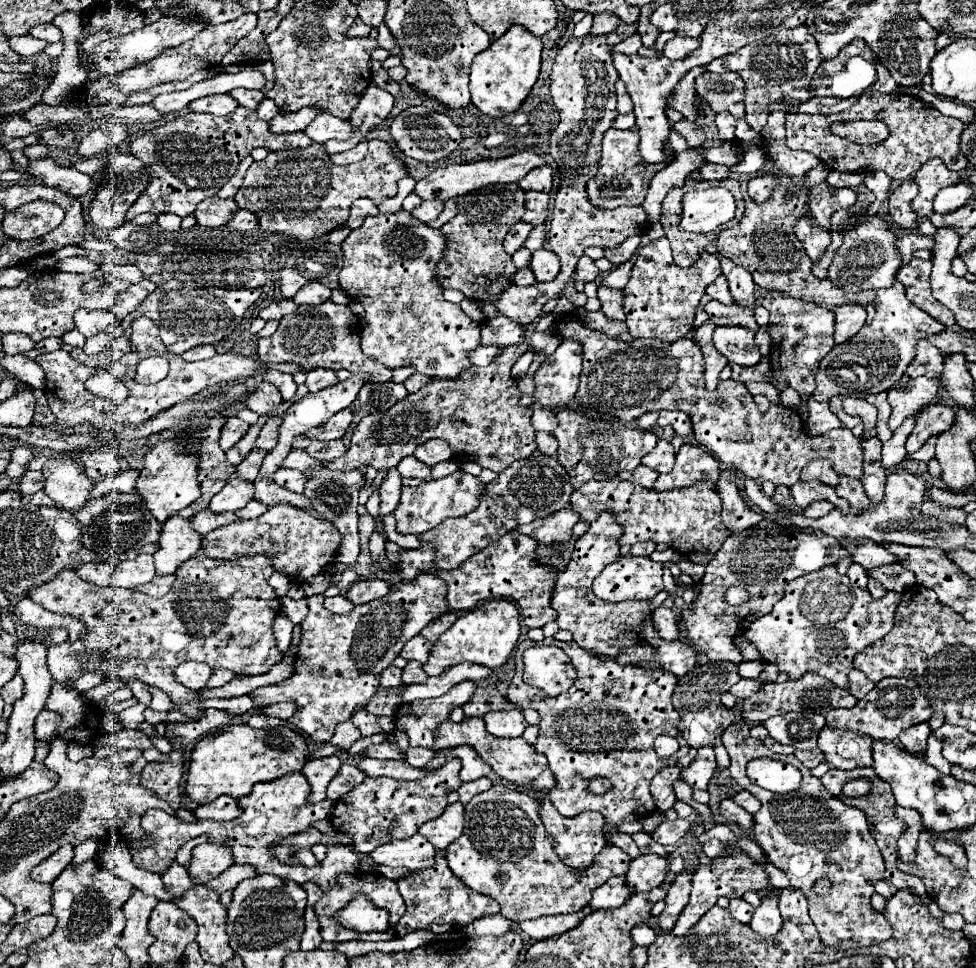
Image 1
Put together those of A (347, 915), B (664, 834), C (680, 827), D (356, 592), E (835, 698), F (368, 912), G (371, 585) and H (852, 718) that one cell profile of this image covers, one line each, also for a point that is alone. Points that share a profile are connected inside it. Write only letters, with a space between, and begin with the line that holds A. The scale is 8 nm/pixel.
A F
B C
D G
E
H

